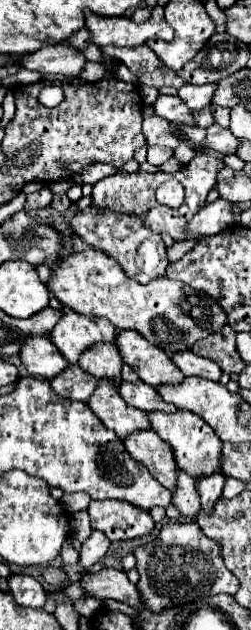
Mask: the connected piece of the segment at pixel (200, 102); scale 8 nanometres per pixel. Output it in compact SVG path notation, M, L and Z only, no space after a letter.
M184 85L178 95L182 97L182 101L190 107L190 109L202 109L206 105L210 105L212 99L212 91L216 85Z

